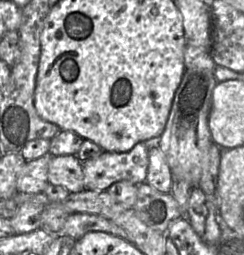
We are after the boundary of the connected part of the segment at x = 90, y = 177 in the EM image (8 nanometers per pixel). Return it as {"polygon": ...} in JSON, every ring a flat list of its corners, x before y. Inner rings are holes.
{"polygon":[[138,142,127,152,104,151,82,162,85,189,104,191,113,183,127,180,135,185,145,182,149,148]]}

